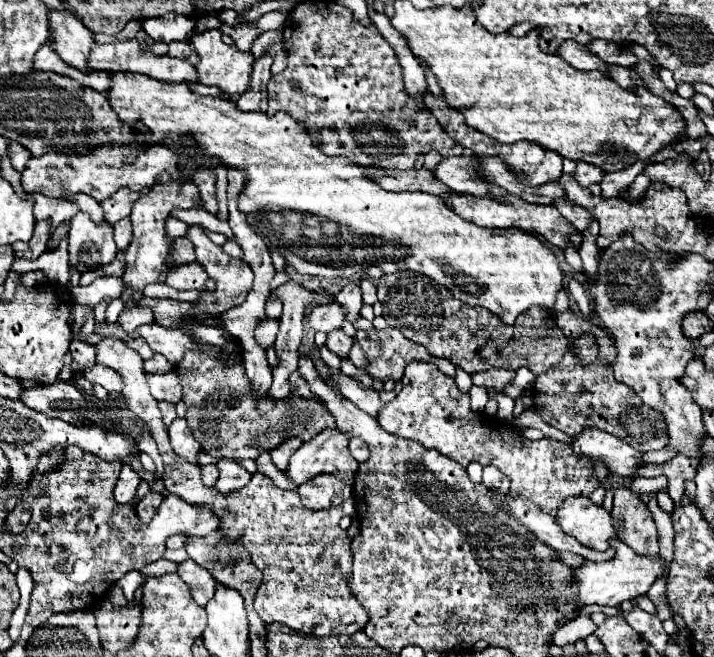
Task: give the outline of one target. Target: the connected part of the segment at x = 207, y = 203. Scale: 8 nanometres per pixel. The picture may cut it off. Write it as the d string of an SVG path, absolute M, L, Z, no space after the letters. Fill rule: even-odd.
M196 168L194 170L194 184L200 190L200 198L204 202L204 208L216 216L218 214L218 202L214 196L214 182L216 182L216 176L210 168Z

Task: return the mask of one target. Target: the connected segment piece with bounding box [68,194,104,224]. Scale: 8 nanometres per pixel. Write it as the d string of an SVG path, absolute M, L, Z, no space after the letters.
M74 194L74 196L70 196L68 198L70 202L74 202L82 212L88 212L90 216L92 216L92 220L94 222L102 222L102 208L100 208L100 204L92 198L92 196L86 196L86 194Z

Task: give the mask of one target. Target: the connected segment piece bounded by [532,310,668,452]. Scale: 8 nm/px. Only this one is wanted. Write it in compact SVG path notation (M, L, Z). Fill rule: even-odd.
M572 310L556 314L558 328L568 336L574 338L580 332L594 332L600 354L594 364L580 366L574 354L566 354L556 366L548 372L540 374L534 382L534 410L554 428L566 432L568 436L576 434L584 426L596 426L610 434L616 434L620 440L628 442L632 448L640 452L662 450L668 444L668 432L664 430L664 418L660 418L658 410L652 410L636 398L636 392L620 382L616 382L612 374L612 362L616 360L616 346L612 346L612 338L604 334L602 328L594 328L590 320L574 316Z

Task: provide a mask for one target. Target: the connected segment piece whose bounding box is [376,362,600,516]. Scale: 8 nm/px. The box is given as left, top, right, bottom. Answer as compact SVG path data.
M410 362L406 366L400 394L380 410L376 420L386 432L438 450L464 468L470 462L496 466L508 476L510 494L532 500L540 510L552 512L552 516L556 516L564 498L590 496L600 484L594 466L588 466L584 458L576 458L566 444L552 438L528 440L514 424L498 422L482 412L472 412L468 392L460 392L454 378L442 374L430 362Z

